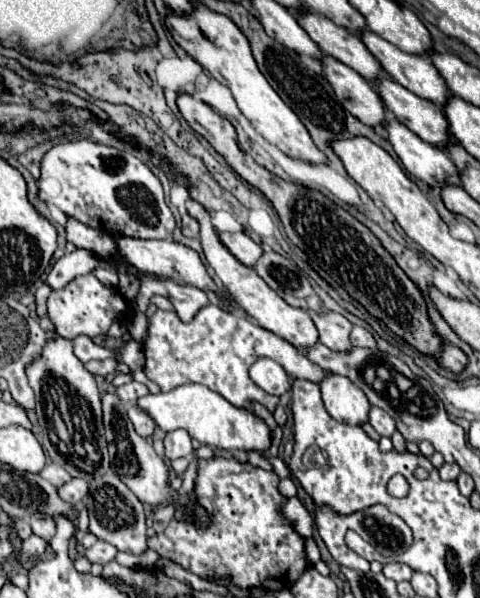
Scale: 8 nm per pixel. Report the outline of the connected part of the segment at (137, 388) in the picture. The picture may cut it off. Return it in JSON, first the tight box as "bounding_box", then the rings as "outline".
{"bounding_box":[115,382,149,402],"outline":[[[129,382],[129,384],[123,384],[121,388],[117,388],[115,394],[117,394],[121,400],[125,400],[125,402],[135,402],[137,398],[149,394],[149,390],[147,390],[143,384],[139,384],[139,382]]]}

